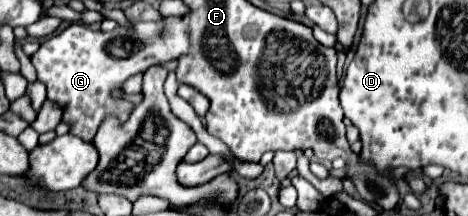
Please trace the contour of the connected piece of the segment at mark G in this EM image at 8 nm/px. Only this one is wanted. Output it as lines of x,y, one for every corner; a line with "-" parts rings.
164,16
158,22
138,22
138,28
134,30
116,26
112,34
94,32
82,24
70,24
40,46
32,56
32,64
36,66
38,80
48,84
48,100
58,104
64,112
64,120
72,124
70,132
92,142
106,116
114,114
124,120
132,112
132,104
112,98
110,90
120,88
126,78
146,72
150,66
178,60
188,54
188,50
190,42
184,16

